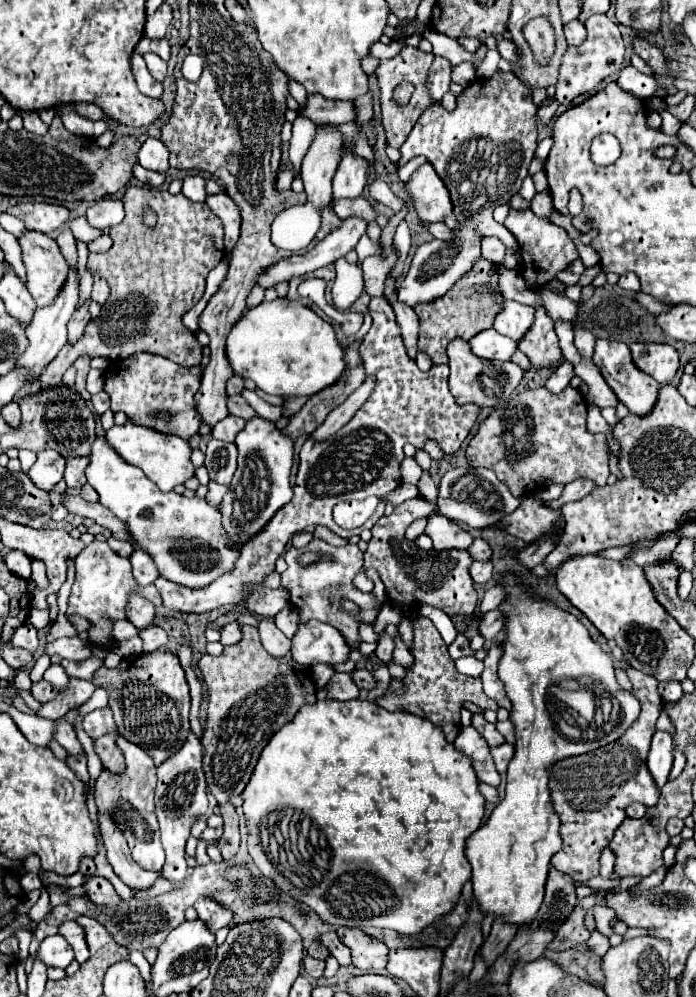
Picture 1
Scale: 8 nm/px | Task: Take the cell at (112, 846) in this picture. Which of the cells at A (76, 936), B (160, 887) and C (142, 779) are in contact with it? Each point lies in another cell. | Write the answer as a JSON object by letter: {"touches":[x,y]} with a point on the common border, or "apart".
{"A":"apart","B":{"touches":[151,886]},"C":{"touches":[127,842]}}

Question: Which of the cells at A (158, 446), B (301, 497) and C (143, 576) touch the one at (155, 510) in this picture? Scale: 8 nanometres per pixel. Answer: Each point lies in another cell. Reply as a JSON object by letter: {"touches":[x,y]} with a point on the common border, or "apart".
{"A":{"touches":[136,466]},"B":{"touches":[207,584]},"C":{"touches":[150,558]}}

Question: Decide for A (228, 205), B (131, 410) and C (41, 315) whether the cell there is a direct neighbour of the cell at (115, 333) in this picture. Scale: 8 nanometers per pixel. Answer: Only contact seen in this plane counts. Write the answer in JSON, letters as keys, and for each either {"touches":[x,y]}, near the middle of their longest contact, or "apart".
{"A":{"touches":[222,225]},"B":{"touches":[157,355]},"C":{"touches":[49,363]}}

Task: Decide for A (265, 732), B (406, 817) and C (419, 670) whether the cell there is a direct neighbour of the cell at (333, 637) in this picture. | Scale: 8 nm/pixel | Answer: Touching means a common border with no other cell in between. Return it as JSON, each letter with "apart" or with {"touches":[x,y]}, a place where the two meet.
{"A":{"touches":[297,665]},"B":"apart","C":"apart"}

